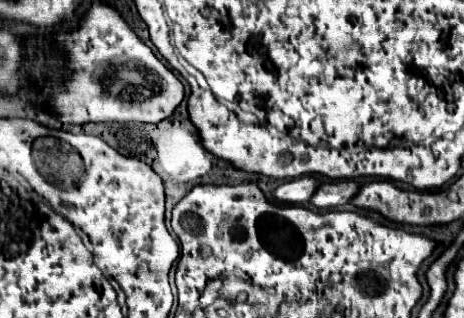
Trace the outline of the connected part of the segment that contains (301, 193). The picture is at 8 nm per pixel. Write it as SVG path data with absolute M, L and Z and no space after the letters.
M311 176L289 180L289 182L283 182L281 186L275 188L273 200L279 202L279 204L305 206L309 202L309 198L313 196L313 192L317 190L317 186L319 186L319 182Z

